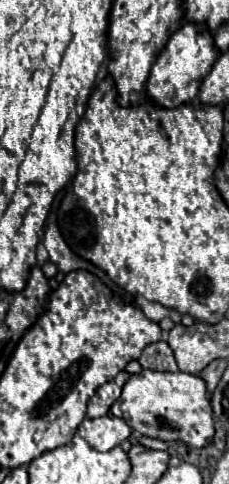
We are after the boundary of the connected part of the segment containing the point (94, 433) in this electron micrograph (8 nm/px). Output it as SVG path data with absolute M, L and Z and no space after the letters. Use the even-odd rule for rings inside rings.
M85 417L83 423L77 427L77 433L97 451L109 451L121 441L125 441L131 435L129 425L123 419L117 417L97 417L89 419Z

